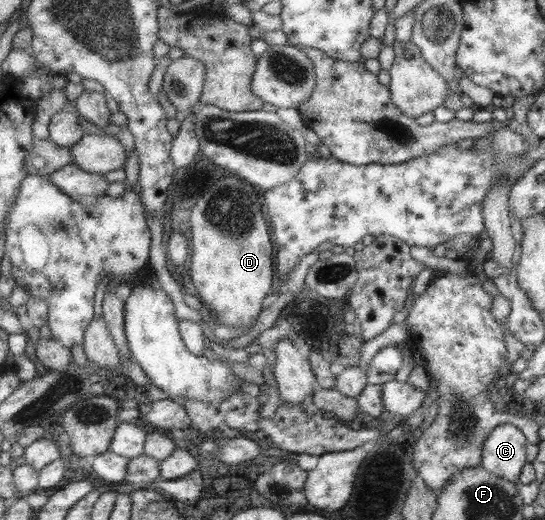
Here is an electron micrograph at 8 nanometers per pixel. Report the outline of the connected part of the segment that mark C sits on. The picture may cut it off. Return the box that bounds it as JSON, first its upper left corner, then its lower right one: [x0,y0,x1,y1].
[481,424,527,484]

